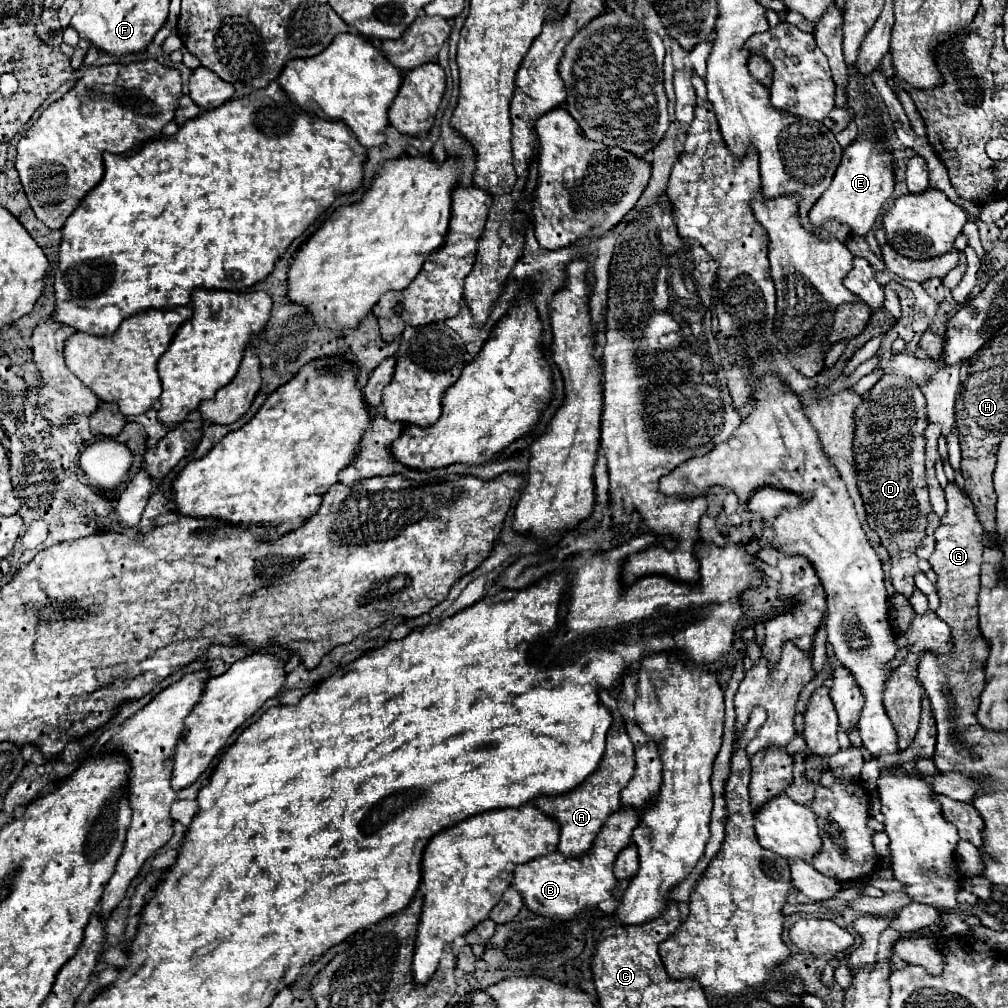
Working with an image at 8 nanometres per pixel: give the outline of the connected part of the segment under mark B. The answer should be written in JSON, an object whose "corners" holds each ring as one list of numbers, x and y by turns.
{"corners":[[620,808,616,816,606,820,604,830,598,834,594,846,590,848,592,852,576,860,566,860,566,856,554,852,544,858,532,860,532,864,522,864,514,870,512,888,522,894,524,906,538,916,574,920,582,912,598,908,600,902,614,898,614,894,620,890,620,882,614,876,614,862,620,850,632,842,632,830,636,828,636,824,638,814,632,808]]}

